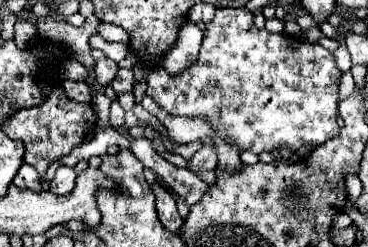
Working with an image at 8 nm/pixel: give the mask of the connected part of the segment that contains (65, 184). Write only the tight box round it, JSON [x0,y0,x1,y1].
[48,165,76,195]

